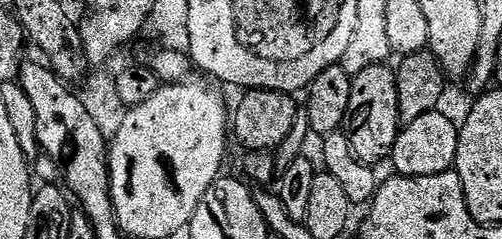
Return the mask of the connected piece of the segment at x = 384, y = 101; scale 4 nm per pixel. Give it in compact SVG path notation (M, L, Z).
M390 64L375 65L351 78L351 98L345 122L345 132L359 161L379 167L390 158L399 138L399 96L397 95L397 73Z

